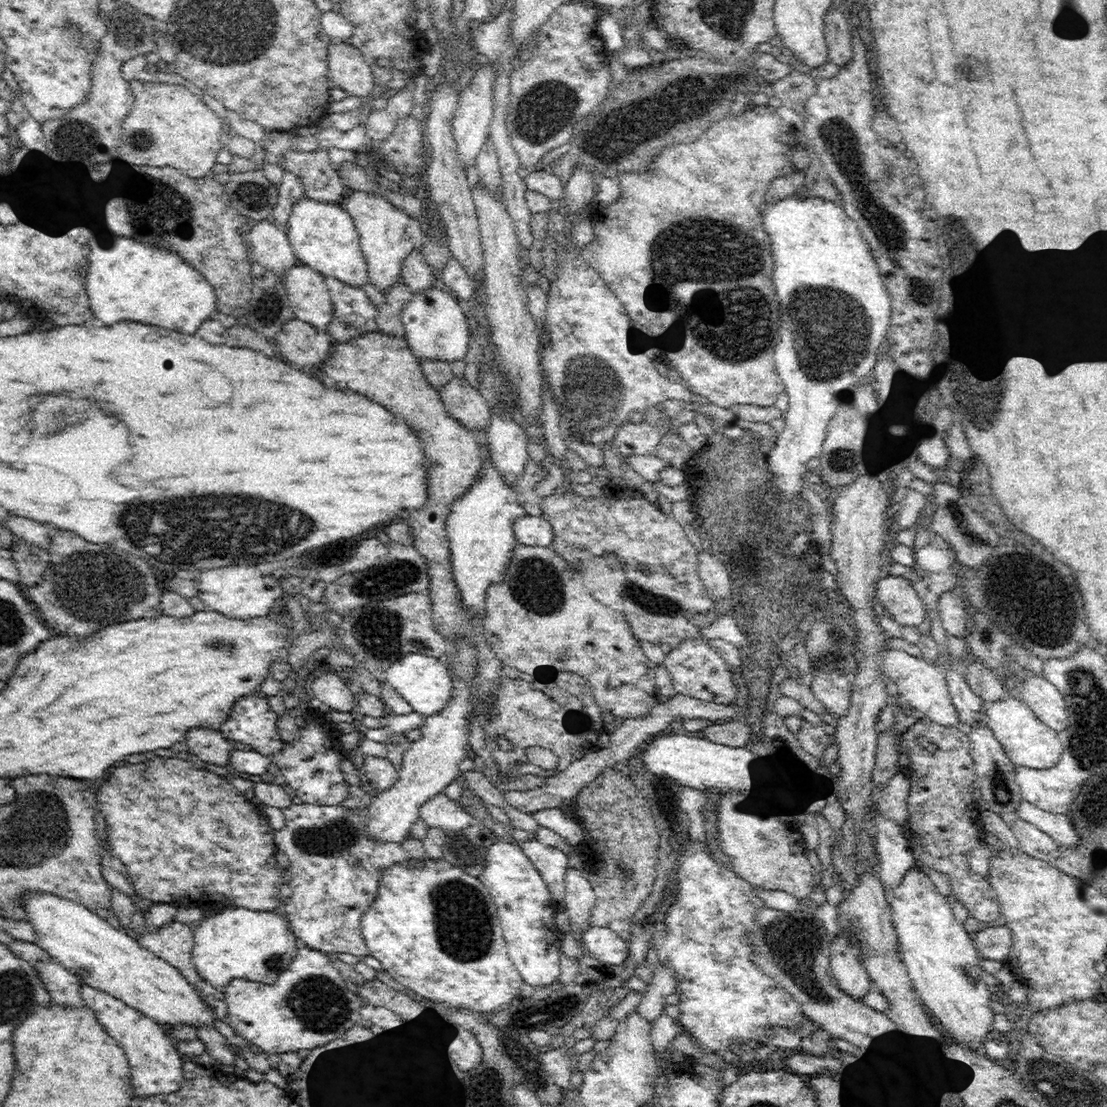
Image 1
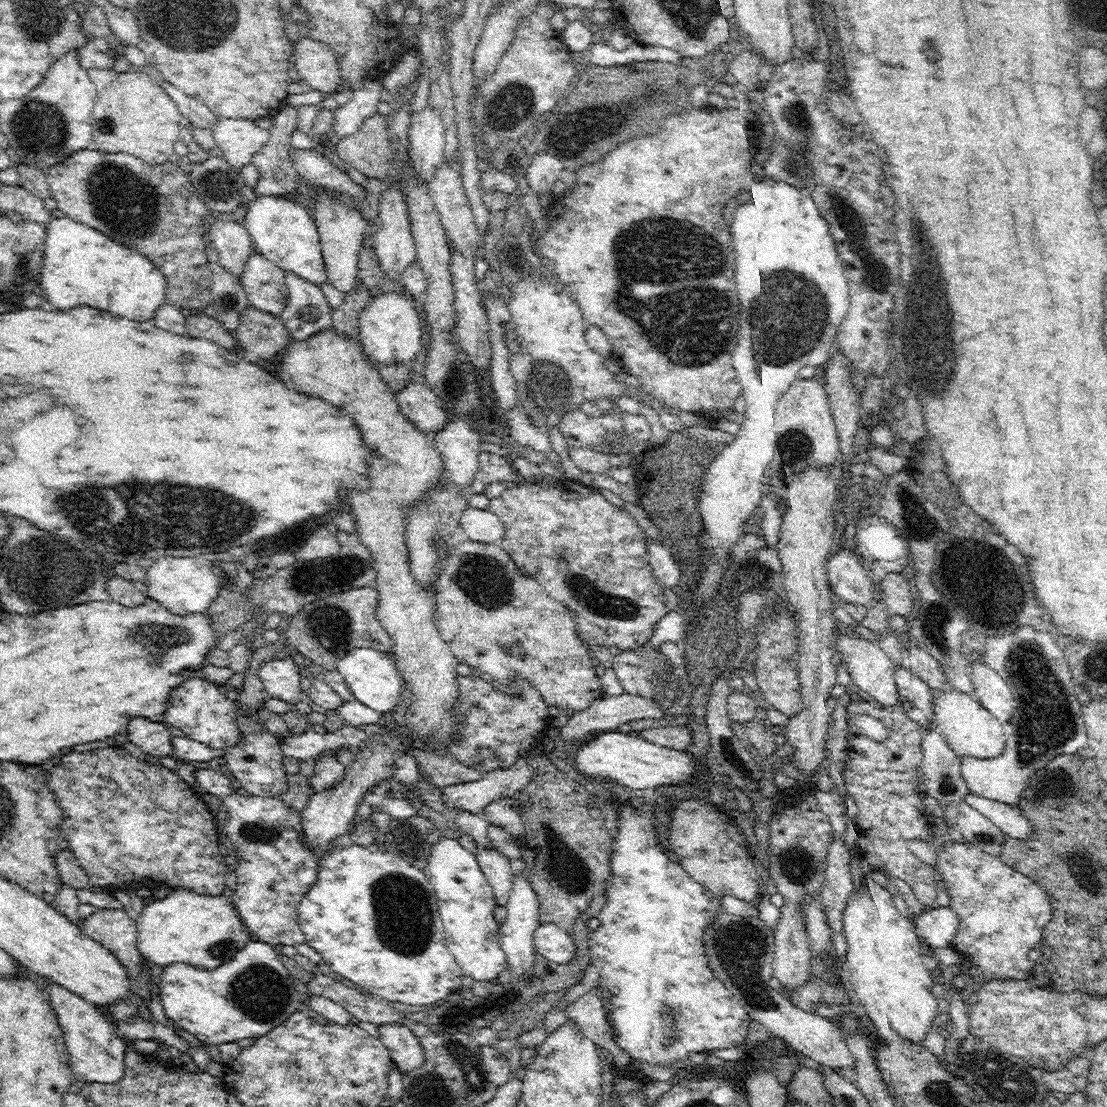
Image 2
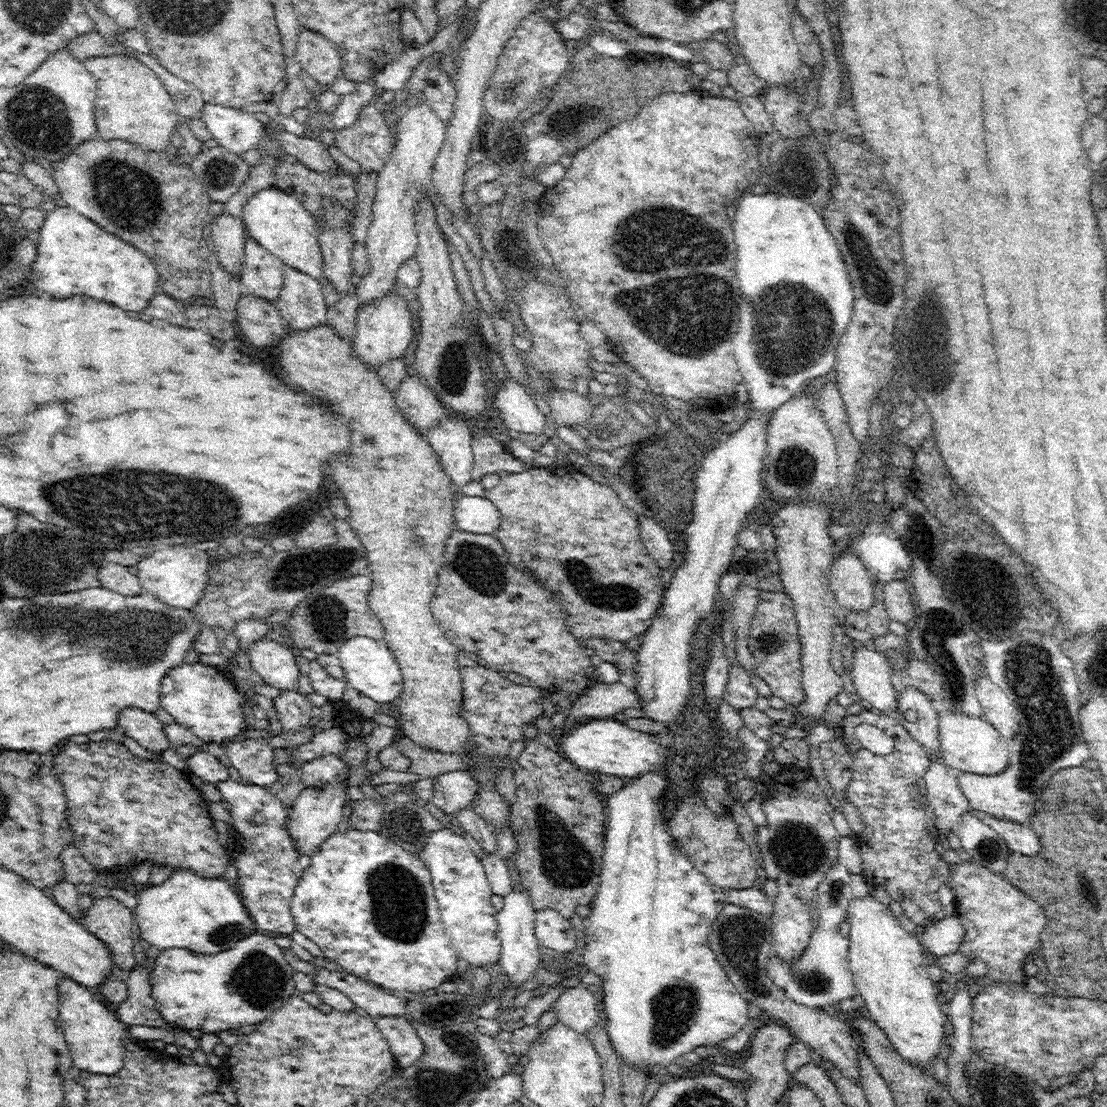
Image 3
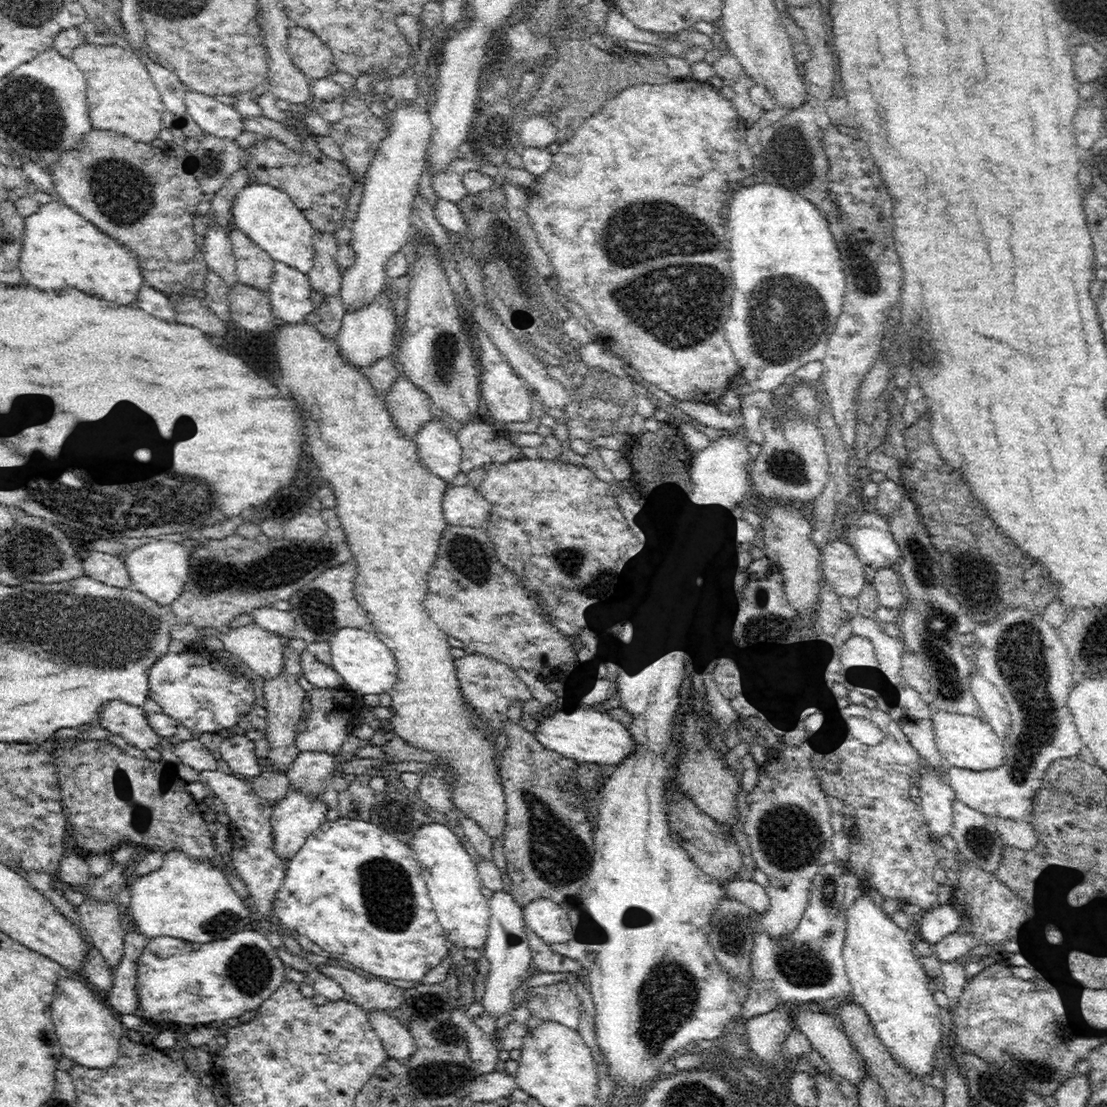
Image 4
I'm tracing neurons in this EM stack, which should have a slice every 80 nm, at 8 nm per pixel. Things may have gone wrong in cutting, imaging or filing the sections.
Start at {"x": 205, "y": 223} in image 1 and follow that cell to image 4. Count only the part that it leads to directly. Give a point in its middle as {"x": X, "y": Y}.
{"x": 143, "y": 197}

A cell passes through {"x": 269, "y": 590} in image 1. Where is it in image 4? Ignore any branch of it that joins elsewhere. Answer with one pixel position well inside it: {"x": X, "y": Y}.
{"x": 159, "y": 570}

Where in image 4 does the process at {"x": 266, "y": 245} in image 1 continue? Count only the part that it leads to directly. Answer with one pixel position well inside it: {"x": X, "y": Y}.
{"x": 218, "y": 256}

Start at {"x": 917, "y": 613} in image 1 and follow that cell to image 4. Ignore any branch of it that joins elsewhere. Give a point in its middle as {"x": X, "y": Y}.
{"x": 843, "y": 568}

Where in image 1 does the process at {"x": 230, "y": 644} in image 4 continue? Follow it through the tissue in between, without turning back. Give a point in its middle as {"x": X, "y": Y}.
{"x": 333, "y": 689}

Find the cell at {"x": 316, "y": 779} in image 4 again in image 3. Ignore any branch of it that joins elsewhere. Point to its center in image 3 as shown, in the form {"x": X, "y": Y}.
{"x": 329, "y": 769}

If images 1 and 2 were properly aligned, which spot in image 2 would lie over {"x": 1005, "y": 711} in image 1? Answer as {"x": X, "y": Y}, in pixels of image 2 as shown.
{"x": 950, "y": 696}

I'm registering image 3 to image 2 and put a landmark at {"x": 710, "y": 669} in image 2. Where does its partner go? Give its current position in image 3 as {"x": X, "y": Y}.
{"x": 708, "y": 658}

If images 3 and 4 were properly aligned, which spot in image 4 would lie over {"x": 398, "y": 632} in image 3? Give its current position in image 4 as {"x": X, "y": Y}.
{"x": 389, "y": 623}

